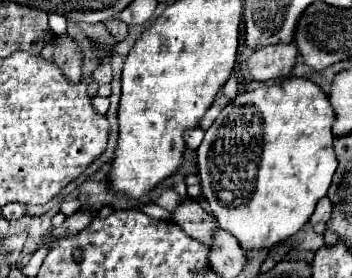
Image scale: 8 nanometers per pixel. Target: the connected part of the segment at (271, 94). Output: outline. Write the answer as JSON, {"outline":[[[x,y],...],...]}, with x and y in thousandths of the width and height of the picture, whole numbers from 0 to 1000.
{"outline":[[[818,281],[676,338],[580,475],[580,504],[557,540],[574,698],[619,813],[653,827],[688,899],[761,899],[875,806],[898,727],[926,705],[955,619],[943,439],[949,396],[932,345],[869,281]]]}

